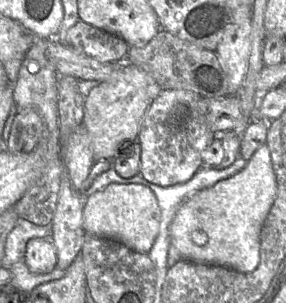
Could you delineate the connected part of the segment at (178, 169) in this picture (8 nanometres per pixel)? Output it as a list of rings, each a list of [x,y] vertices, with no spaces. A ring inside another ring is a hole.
[[[164,89],[146,111],[137,140],[141,145],[140,172],[148,182],[168,187],[188,181],[202,168],[203,153],[217,137],[198,109],[200,96],[187,90]]]

